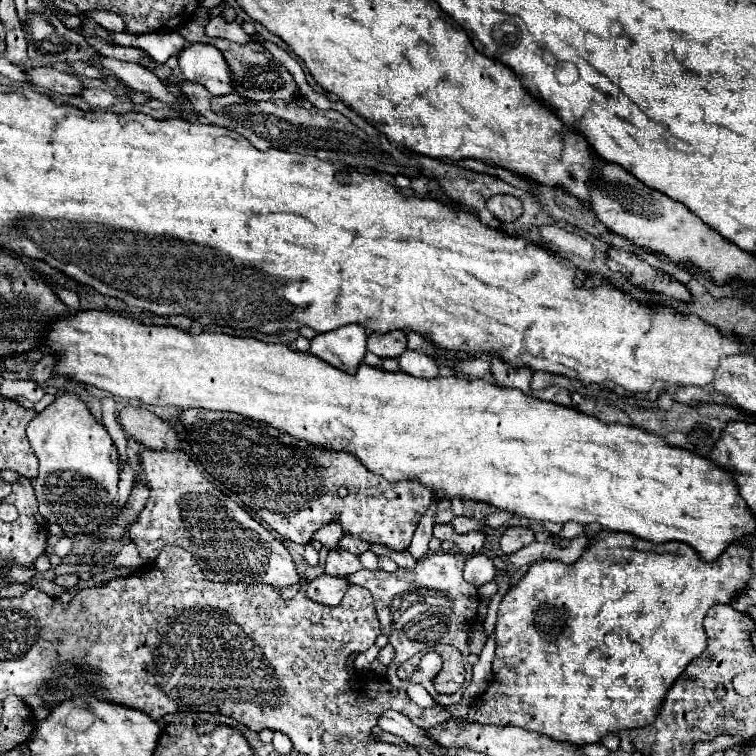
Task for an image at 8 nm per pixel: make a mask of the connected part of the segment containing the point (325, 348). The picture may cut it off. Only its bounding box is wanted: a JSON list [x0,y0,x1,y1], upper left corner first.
[311,325,367,373]

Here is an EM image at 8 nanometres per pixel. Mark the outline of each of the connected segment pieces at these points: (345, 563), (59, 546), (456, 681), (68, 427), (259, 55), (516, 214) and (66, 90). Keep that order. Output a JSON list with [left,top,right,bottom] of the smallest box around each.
[[325,549,363,575],[47,537,71,557],[435,645,465,695],[27,393,119,535],[178,20,299,101],[487,195,523,223],[27,67,83,95]]

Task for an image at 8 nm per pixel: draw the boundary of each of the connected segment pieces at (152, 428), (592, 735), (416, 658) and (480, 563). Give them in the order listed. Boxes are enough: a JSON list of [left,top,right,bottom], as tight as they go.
[[119,407,181,451],[469,531,753,745],[397,652,424,679],[465,555,497,587]]

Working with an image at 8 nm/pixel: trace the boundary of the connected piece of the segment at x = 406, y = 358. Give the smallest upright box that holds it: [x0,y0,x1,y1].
[399,351,439,379]

